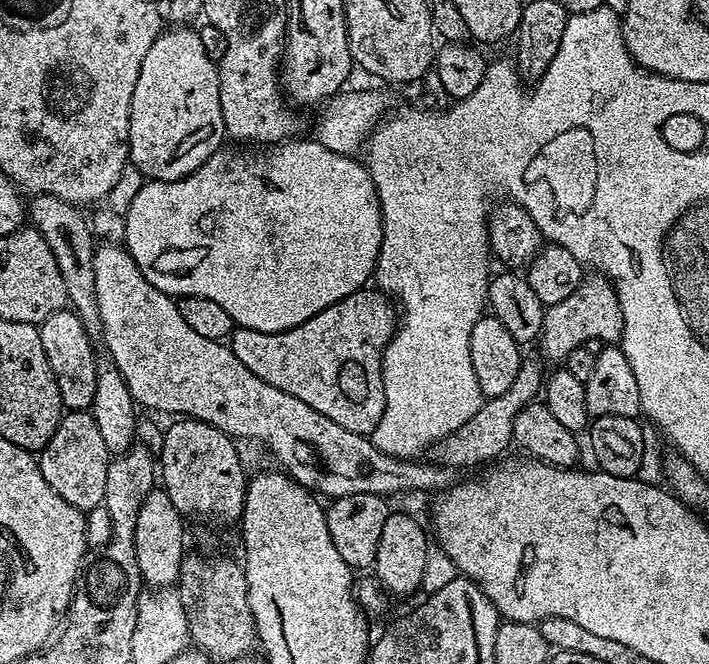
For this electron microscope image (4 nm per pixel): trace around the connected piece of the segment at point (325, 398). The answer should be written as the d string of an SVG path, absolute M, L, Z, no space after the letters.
M365 286L359 292L326 306L321 312L316 312L314 318L308 318L292 329L259 333L258 330L237 327L230 337L230 347L238 362L242 362L250 374L258 374L262 382L270 382L270 386L278 386L278 390L294 394L294 398L306 402L306 406L314 406L318 414L326 414L330 422L338 422L338 426L343 426L345 430L368 436L378 426L386 406L382 358L384 348L392 340L392 333L397 327L398 312L393 301L375 287Z

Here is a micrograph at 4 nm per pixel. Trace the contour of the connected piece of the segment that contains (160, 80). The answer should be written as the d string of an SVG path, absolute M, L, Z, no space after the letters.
M172 26L146 50L134 98L130 102L128 158L131 167L152 182L189 176L225 143L220 97L220 69L202 46L197 29Z

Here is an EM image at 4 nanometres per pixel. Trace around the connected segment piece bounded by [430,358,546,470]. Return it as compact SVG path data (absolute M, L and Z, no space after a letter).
M521 359L518 375L514 377L514 382L510 382L510 390L506 390L506 394L487 397L483 406L478 410L478 414L470 418L470 422L458 426L454 434L450 434L431 449L431 459L437 464L443 464L445 468L461 470L460 468L468 468L474 464L485 463L484 465L487 465L503 457L507 453L504 451L507 450L508 444L510 448L513 443L514 418L526 405L533 403L541 395L546 383L545 373L540 373L541 361L536 360Z

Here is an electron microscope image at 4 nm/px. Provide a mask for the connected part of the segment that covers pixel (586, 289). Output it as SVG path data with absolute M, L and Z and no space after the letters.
M588 274L580 281L578 290L570 294L570 298L562 298L562 302L545 307L544 325L538 337L541 352L539 355L545 361L554 359L556 340L616 342L619 341L621 334L622 312L618 306L618 296L612 281L603 274L597 274L597 276Z

